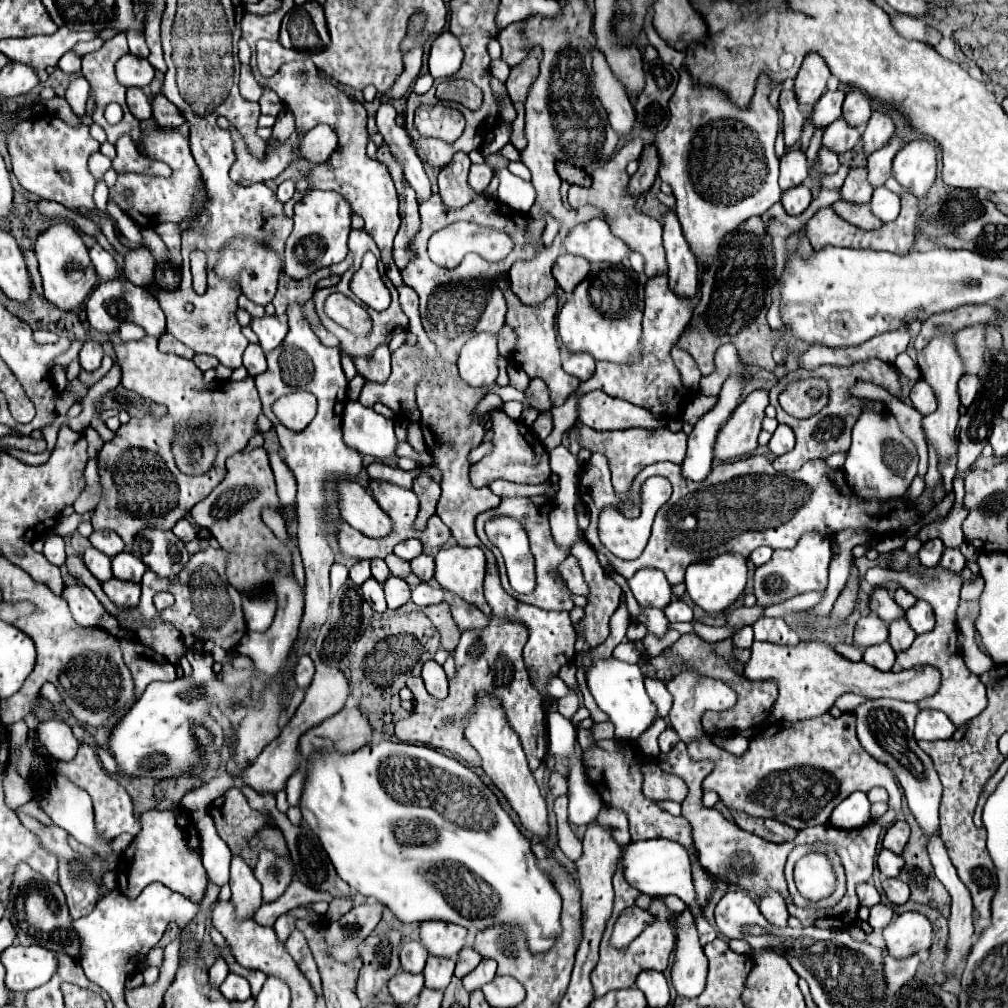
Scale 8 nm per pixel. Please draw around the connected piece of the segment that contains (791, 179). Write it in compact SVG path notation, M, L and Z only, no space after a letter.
M794 149L782 155L780 159L780 189L786 191L790 187L796 187L806 181L808 177L808 161L804 151Z

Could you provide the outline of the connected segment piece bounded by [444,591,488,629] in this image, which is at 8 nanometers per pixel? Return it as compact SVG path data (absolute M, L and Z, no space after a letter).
M444 591L444 593L448 595L446 603L450 605L452 617L460 629L480 629L480 627L488 625L488 617L478 607L466 603L464 599L458 599L458 595L454 595L450 591Z

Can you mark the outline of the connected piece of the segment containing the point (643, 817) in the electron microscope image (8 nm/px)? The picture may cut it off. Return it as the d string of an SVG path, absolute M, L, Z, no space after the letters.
M618 741L620 749L618 751L606 751L606 749L600 749L598 745L592 745L590 749L586 749L582 753L582 761L584 761L584 767L586 767L586 773L588 773L588 779L590 783L594 785L594 789L598 791L598 795L602 797L602 801L610 807L618 807L622 811L628 813L628 819L630 819L630 835L632 835L632 841L644 841L644 839L654 839L654 837L664 837L664 839L672 839L672 841L678 841L682 843L690 855L692 855L692 875L694 875L694 887L696 887L696 893L698 893L698 903L700 907L706 905L710 893L714 891L714 881L708 877L708 873L700 867L698 859L696 859L696 851L694 851L694 841L692 841L692 829L690 829L690 823L682 817L674 817L670 815L668 811L664 811L658 801L652 801L648 799L644 793L642 793L642 781L644 781L644 775L642 775L642 757L644 753L640 751L638 743L636 741Z

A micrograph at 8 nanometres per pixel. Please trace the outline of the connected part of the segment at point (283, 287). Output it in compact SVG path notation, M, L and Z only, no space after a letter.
M348 257L346 261L338 263L338 265L330 265L324 269L314 271L314 275L306 277L306 279L290 279L284 271L280 273L280 281L278 281L278 293L274 297L274 307L276 307L276 315L284 315L286 307L294 301L308 301L310 295L314 293L314 285L322 279L322 277L330 277L330 275L342 275L348 265L352 263L352 259Z

